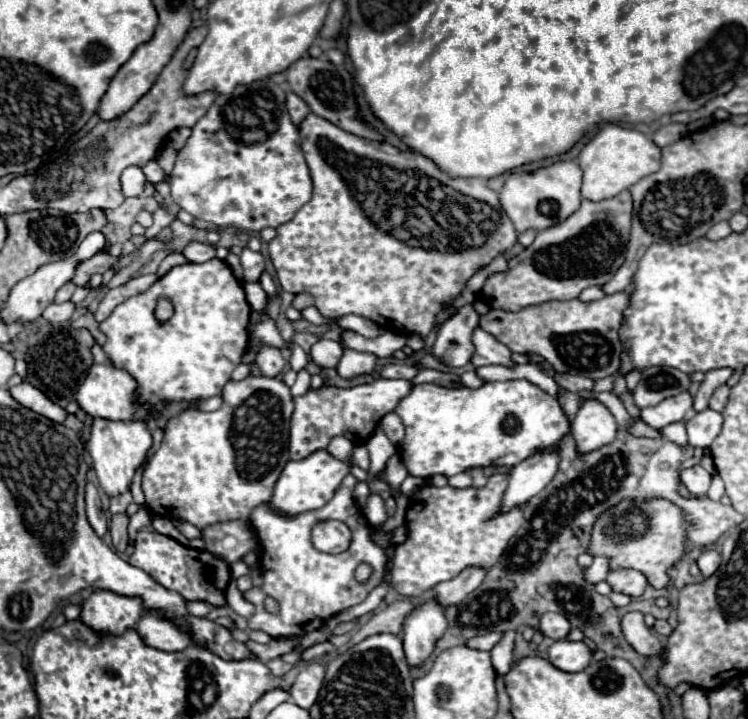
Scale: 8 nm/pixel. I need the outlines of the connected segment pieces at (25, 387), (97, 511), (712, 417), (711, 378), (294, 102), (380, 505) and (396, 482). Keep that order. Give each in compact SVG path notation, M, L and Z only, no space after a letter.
M20 383L16 387L10 387L10 393L20 405L24 405L24 407L28 407L28 409L32 409L32 411L36 411L56 423L64 423L68 417L68 411L64 407L50 401L40 389L36 389L30 383Z
M92 483L86 485L86 517L88 517L88 523L92 525L92 529L96 531L96 535L104 537L104 533L108 531L108 519L102 511L100 493Z
M712 409L696 413L688 423L688 443L692 447L708 447L722 429L722 415Z
M714 369L714 371L706 373L706 379L702 381L698 395L702 395L704 399L710 399L712 393L730 379L730 375L732 375L732 369Z
M288 93L288 101L286 101L286 107L288 107L288 113L294 121L294 125L298 127L302 123L302 119L310 113L310 107L296 95L296 93Z
M370 495L370 501L366 503L364 511L366 511L368 521L374 523L374 525L380 525L380 523L384 523L388 519L386 509L384 509L384 501L382 501L380 495Z
M394 453L394 455L388 459L386 469L384 469L384 477L386 477L386 481L392 485L392 489L394 489L394 491L398 491L400 483L408 477L406 467L402 465L402 459L400 459L400 455L398 455L398 453Z

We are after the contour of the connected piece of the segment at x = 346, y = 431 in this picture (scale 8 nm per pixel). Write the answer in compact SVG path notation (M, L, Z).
M378 377L374 383L356 385L350 389L338 387L320 387L318 391L310 389L306 395L294 397L294 413L290 421L289 455L290 459L298 461L308 457L318 449L326 449L332 437L344 435L352 443L364 445L374 433L380 419L394 411L402 397L410 393L414 385L406 379L384 379Z

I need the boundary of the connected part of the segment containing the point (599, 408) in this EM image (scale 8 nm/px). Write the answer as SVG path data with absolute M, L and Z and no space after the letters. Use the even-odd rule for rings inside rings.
M584 401L570 425L578 453L590 453L614 441L618 425L612 413L598 401Z

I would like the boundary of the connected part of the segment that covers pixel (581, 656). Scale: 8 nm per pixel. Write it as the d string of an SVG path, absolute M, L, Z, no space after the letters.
M556 641L550 649L548 649L548 661L560 669L560 671L568 671L568 673L576 673L576 671L584 671L590 665L592 653L590 649L578 641Z

